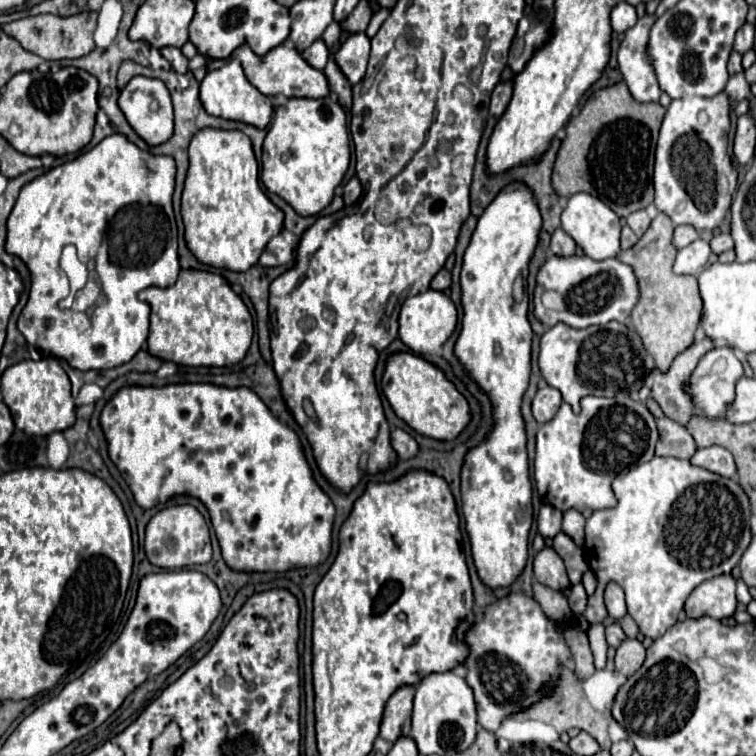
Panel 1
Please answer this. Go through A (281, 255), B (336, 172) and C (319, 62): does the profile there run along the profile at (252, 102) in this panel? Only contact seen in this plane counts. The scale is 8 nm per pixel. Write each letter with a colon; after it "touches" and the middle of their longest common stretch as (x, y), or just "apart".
A: apart
B: touches (271, 119)
C: apart

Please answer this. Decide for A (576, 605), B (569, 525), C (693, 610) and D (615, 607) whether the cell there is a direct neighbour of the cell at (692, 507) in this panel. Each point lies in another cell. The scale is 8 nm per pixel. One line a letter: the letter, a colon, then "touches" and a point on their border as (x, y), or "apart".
A: touches (586, 605)
B: touches (584, 532)
C: touches (701, 583)
D: touches (623, 593)

